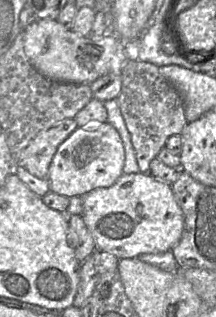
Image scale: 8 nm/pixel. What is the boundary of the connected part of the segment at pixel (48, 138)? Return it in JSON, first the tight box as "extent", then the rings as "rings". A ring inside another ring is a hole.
{"extent":[19,118,78,178],"rings":[[[72,118],[39,132],[21,152],[19,165],[37,178],[47,178],[50,163],[59,145],[77,128],[78,125]]]}

